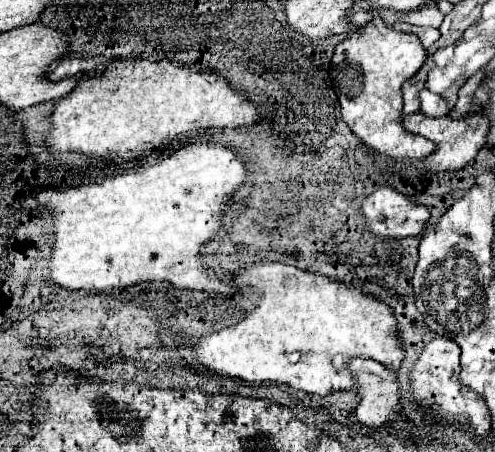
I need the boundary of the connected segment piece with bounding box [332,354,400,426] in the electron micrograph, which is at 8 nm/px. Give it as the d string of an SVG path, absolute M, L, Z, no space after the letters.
M336 354L332 358L332 366L336 370L348 368L354 376L354 384L356 384L356 394L358 394L358 406L356 406L356 416L362 424L366 426L382 426L384 422L396 420L400 418L400 392L398 392L398 382L396 376L382 364L368 360L368 358L346 358L342 354Z

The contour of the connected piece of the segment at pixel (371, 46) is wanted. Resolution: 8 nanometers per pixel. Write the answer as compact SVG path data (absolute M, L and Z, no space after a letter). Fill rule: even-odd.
M372 18L360 32L340 42L330 64L330 80L342 106L342 120L372 150L394 160L416 160L434 152L430 140L408 134L402 128L402 94L400 86L420 70L426 60L418 36L396 32L380 18Z

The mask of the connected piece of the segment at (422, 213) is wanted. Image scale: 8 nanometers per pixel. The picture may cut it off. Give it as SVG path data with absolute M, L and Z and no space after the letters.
M378 188L362 200L360 216L366 220L364 230L380 238L406 238L424 232L430 218L426 206L416 206L408 196Z

